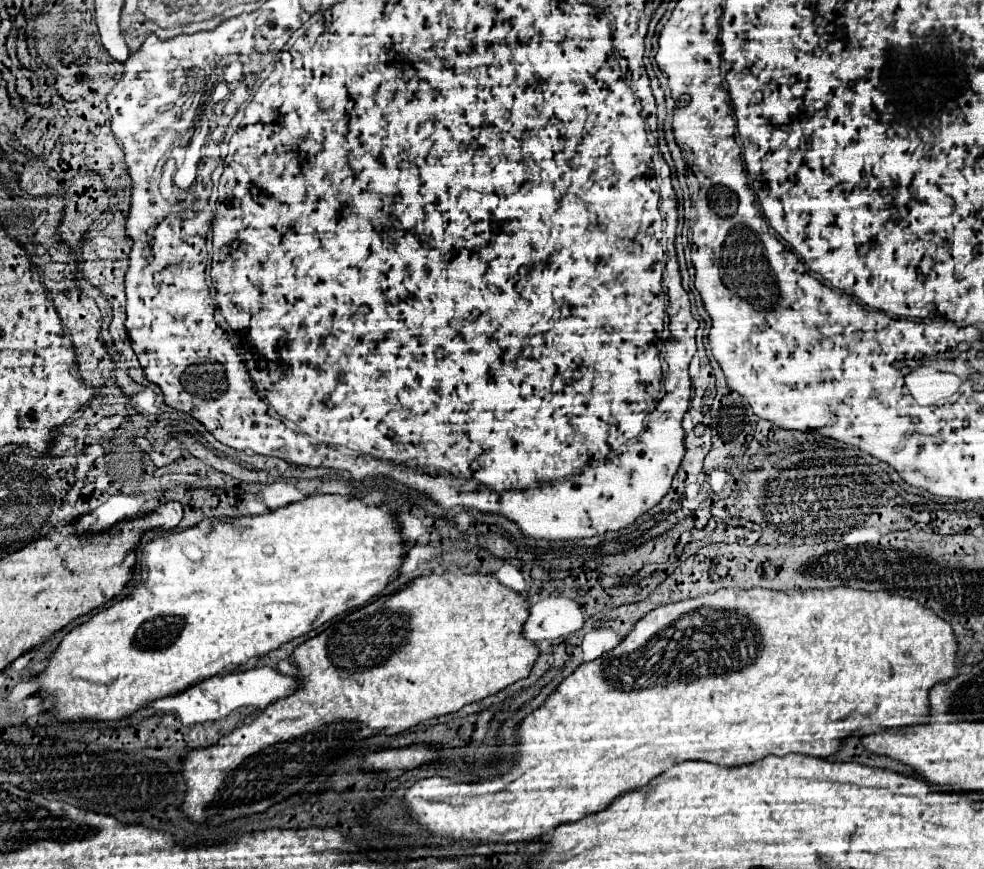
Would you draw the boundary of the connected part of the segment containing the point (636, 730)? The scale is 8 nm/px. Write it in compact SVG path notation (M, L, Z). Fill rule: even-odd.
M725 588L713 594L703 594L691 600L679 600L675 604L665 604L651 610L641 618L633 632L625 640L603 654L597 660L581 664L575 674L567 676L561 686L547 698L547 702L531 712L519 726L519 746L513 768L495 780L485 780L477 784L457 784L447 778L425 778L413 784L405 794L405 808L411 818L445 838L467 838L467 840L489 840L489 842L527 842L541 838L559 824L577 822L587 814L597 814L605 810L615 798L625 792L639 790L647 786L655 776L669 770L673 764L685 760L703 760L721 766L745 766L753 764L765 756L787 756L791 752L829 758L839 752L845 738L853 736L857 730L865 728L905 728L929 722L929 690L957 676L957 638L949 622L939 618L933 610L921 606L911 598L889 592L867 592L853 588L831 588L831 590L803 590L803 592L783 592L767 588Z

